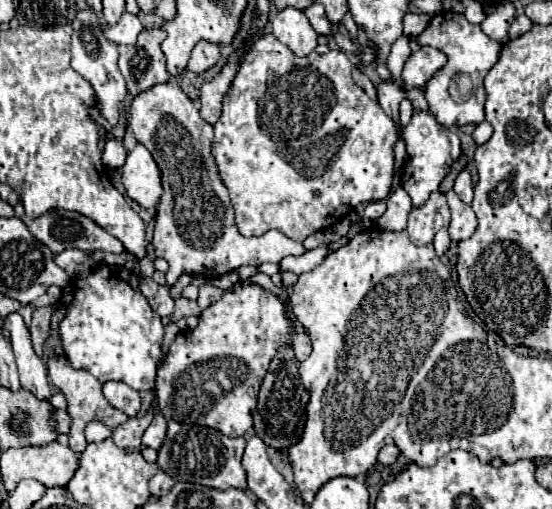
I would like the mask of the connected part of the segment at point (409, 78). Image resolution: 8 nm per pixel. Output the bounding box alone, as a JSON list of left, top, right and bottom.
[401,47,447,91]

